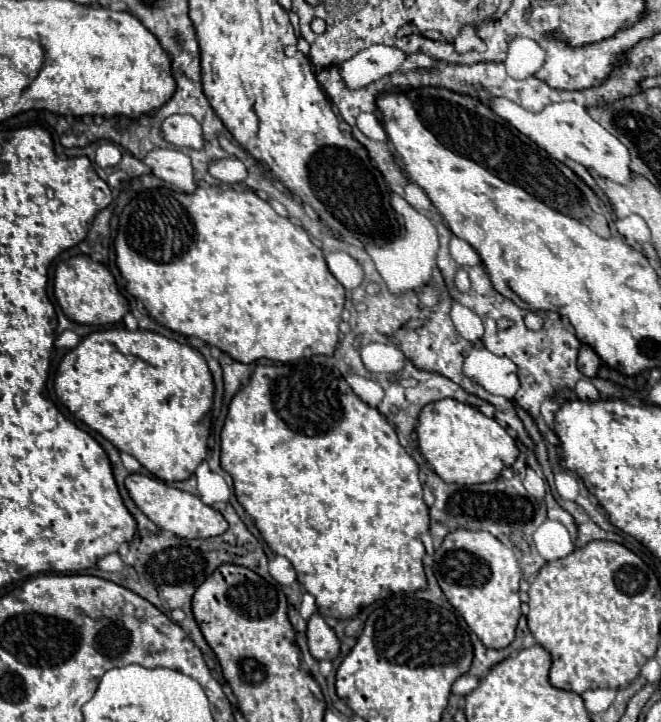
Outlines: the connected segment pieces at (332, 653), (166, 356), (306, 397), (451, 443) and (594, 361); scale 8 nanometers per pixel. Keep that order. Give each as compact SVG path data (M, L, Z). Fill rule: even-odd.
M320 614L308 620L308 648L318 662L334 660L340 654L340 640Z
M98 330L82 338L82 342L62 358L54 388L60 402L78 420L100 432L120 452L132 454L150 474L164 482L190 478L206 458L214 382L204 356L188 344L180 344L150 330Z
M306 360L298 364L278 364L278 366L258 364L250 378L250 384L240 388L238 394L232 398L220 438L222 438L220 462L222 462L224 472L228 472L234 480L234 492L236 492L238 502L254 518L256 528L260 530L270 550L292 562L298 574L298 582L304 586L306 592L310 592L316 598L316 606L322 616L348 620L354 614L358 614L360 608L370 606L376 600L388 598L390 594L416 592L428 586L424 566L422 566L422 558L426 554L422 536L430 530L430 516L428 516L428 506L424 504L424 496L422 496L418 464L404 450L404 446L400 446L396 430L388 424L388 420L376 408L370 408L366 402L358 400L358 396L354 396L352 388L346 384L344 376L334 366L322 366L322 364L314 364Z
M438 400L434 404L426 404L422 408L420 418L418 418L418 448L424 454L424 458L432 464L434 472L442 476L442 480L452 482L452 484L486 484L492 482L500 476L504 468L510 468L516 458L518 458L518 446L516 440L502 428L496 420L484 416L478 408L470 404L462 404L458 400Z
M582 346L580 348L580 356L578 356L578 368L584 376L588 378L596 378L598 368L600 368L600 358L596 356L596 352L590 346Z

